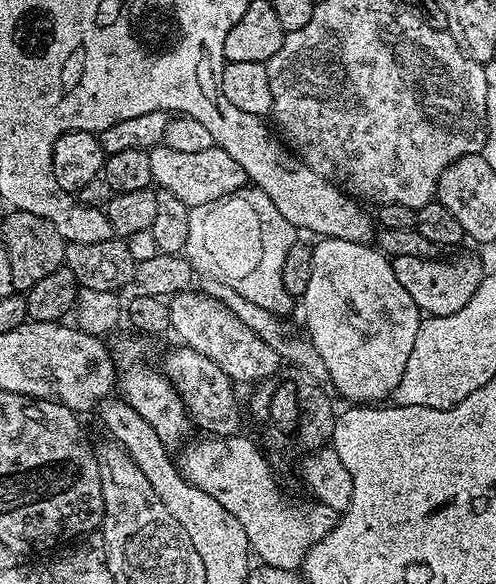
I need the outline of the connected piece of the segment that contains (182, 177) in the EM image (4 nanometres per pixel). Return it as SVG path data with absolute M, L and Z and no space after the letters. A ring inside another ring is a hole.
M162 143L148 150L148 155L151 159L153 185L157 189L171 191L175 199L180 199L190 209L228 197L231 193L239 193L247 185L243 167L239 167L239 163L235 163L227 151L216 147L207 151L171 151L171 147Z

